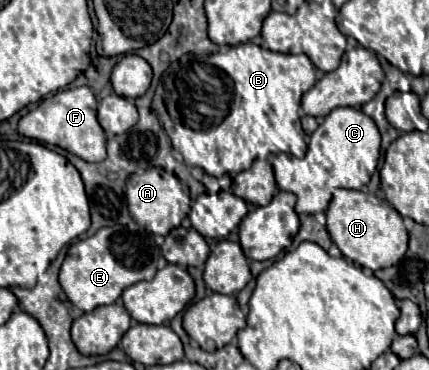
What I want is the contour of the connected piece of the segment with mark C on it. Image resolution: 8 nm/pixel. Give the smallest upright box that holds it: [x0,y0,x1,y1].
[269,108,381,214]

